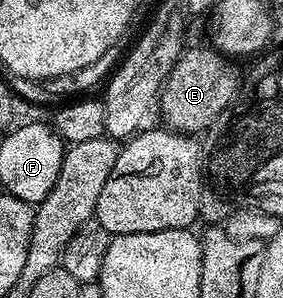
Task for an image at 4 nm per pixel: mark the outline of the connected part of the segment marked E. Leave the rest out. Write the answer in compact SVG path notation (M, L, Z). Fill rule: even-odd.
M213 47L207 49L183 48L160 94L160 109L167 126L174 131L189 131L194 135L205 134L210 124L234 102L240 88L238 69L229 56Z

